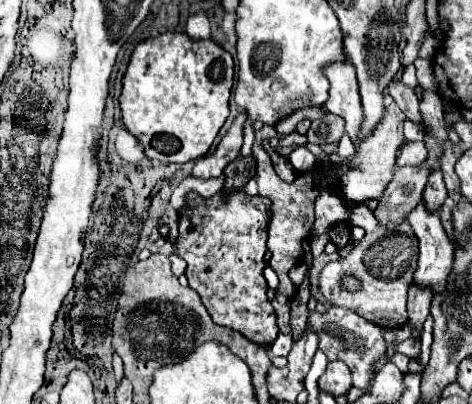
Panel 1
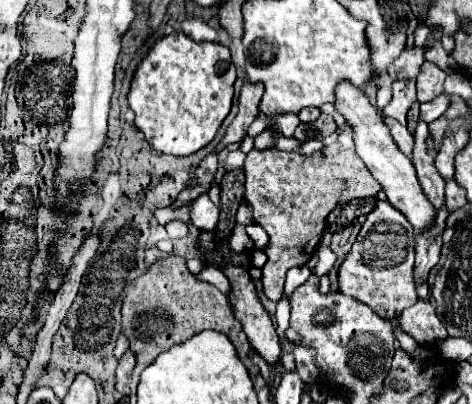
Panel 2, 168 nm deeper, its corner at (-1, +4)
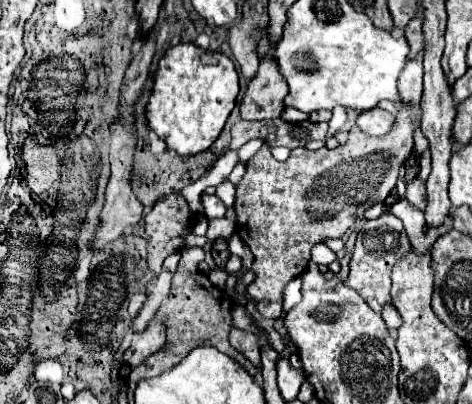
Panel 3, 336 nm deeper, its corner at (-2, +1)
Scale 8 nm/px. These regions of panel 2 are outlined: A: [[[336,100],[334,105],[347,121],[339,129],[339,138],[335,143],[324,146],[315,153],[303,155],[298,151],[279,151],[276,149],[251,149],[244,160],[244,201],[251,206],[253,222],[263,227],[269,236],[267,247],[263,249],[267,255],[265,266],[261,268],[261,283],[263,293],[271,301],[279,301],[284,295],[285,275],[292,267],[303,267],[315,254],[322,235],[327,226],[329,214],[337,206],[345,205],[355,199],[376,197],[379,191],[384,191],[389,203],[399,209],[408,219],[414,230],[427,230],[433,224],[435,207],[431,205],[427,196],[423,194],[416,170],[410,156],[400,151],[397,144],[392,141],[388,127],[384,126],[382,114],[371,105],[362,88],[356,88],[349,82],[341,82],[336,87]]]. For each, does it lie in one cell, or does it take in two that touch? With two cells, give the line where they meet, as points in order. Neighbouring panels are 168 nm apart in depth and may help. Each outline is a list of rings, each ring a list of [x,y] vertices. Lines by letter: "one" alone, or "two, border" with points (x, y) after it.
A: two, border (348, 123), (353, 130), (355, 152), (370, 174), (381, 185), (382, 189)

